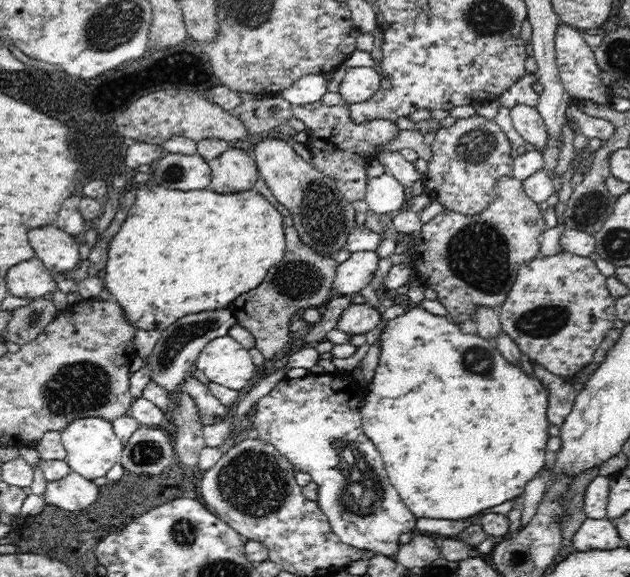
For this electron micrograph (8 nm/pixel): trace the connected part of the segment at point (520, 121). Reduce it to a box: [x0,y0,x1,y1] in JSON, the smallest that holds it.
[510,104,548,151]

